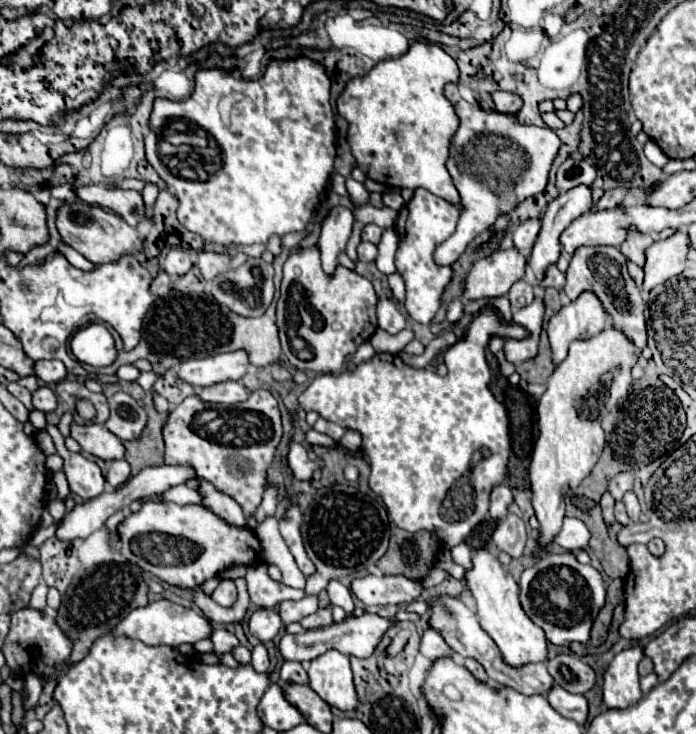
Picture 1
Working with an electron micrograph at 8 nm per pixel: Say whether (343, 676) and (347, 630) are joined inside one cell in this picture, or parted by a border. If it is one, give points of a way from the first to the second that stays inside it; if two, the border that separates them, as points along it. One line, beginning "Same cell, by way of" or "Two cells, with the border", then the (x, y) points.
Two cells, with the border (307, 666), (311, 663), (311, 660), (316, 660), (328, 651), (339, 651), (341, 654), (346, 654), (350, 657)

